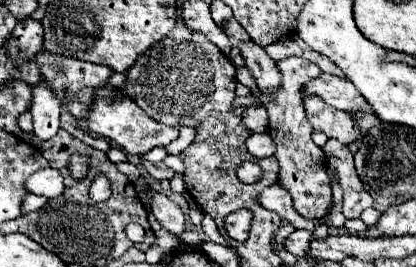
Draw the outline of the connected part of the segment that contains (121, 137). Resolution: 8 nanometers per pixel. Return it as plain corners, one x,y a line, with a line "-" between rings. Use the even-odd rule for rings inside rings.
110,86
96,90
96,102
90,106
90,118
88,118
88,128
94,134
110,138
116,146
124,148
124,152
136,154
136,156
142,156
156,146
166,146
172,140
176,140
178,128
170,128
170,126
154,122
150,116
146,116
146,112
142,108
134,106
134,102
130,102
130,98
126,98
126,96
118,96
112,102
110,100
112,94
114,94
114,88
110,88

